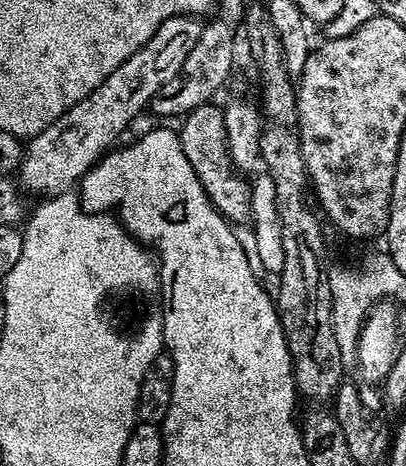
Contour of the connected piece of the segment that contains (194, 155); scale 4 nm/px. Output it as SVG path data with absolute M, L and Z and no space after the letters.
M217 103L200 105L190 113L184 114L181 123L179 136L183 143L183 153L187 155L187 161L191 163L191 167L195 167L199 175L199 183L203 183L207 195L213 200L213 206L225 216L226 221L234 226L246 224L253 216L251 185L233 166L233 160L229 154L224 108Z

